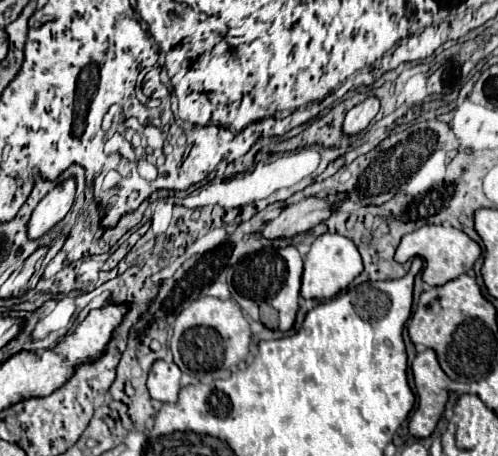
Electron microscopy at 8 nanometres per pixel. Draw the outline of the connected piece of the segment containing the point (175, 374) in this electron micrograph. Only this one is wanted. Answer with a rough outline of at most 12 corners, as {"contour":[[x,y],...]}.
{"contour":[[155,361],[147,389],[153,399],[175,403],[181,369]]}

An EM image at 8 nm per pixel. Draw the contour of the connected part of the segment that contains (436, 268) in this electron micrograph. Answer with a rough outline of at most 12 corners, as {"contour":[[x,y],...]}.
{"contour":[[451,225],[401,239],[395,261],[421,257],[437,287],[467,273],[481,247]]}

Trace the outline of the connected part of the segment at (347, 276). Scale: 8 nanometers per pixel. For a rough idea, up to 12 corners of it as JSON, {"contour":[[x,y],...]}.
{"contour":[[323,233],[305,257],[301,295],[331,299],[361,271],[355,243]]}

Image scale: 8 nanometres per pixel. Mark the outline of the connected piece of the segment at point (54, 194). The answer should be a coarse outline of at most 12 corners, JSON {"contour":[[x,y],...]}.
{"contour":[[75,177],[35,207],[29,237],[39,239],[73,207]]}

